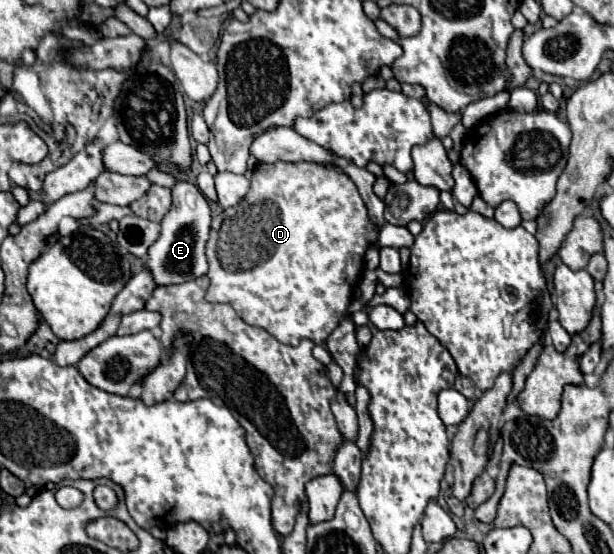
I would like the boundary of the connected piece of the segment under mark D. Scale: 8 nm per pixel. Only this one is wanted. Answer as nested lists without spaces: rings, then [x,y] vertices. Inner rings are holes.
[[[261,163],[255,167],[253,177],[251,177],[251,189],[249,193],[239,201],[237,207],[233,207],[233,215],[223,217],[221,213],[221,225],[217,227],[217,231],[213,231],[213,223],[211,223],[211,237],[207,241],[207,259],[209,259],[209,273],[207,277],[211,279],[211,285],[207,289],[205,299],[209,303],[227,303],[231,305],[237,315],[255,327],[261,327],[265,331],[269,331],[277,341],[285,343],[285,345],[297,345],[301,339],[309,339],[317,345],[325,343],[325,339],[331,335],[331,331],[347,317],[347,307],[353,301],[353,287],[357,277],[353,279],[349,275],[349,263],[351,259],[357,255],[355,247],[361,245],[361,239],[355,237],[355,225],[353,223],[371,223],[367,207],[355,187],[355,183],[351,183],[351,179],[347,179],[347,175],[335,171],[335,169],[327,169],[327,167],[319,167],[317,163]]]

